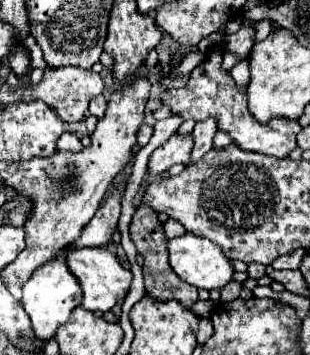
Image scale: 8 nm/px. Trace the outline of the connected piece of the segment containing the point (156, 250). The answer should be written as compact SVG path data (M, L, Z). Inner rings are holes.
M141 203L137 209L135 209L135 215L131 219L131 227L129 227L129 233L131 233L131 239L137 247L137 251L143 255L143 277L145 277L145 289L147 289L147 295L153 297L153 299L159 299L159 301L169 301L169 299L175 299L179 301L183 307L191 307L199 297L197 297L197 287L193 285L187 285L185 281L177 279L177 275L173 275L173 269L169 267L169 261L167 261L167 237L165 237L165 231L163 231L163 223L157 219L157 213Z

